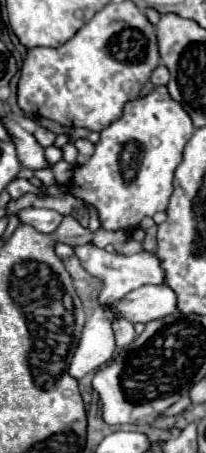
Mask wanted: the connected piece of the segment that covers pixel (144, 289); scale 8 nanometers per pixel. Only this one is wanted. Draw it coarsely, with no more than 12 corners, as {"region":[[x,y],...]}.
{"region":[[141,286],[111,304],[115,318],[151,322],[177,310],[169,286]]}

